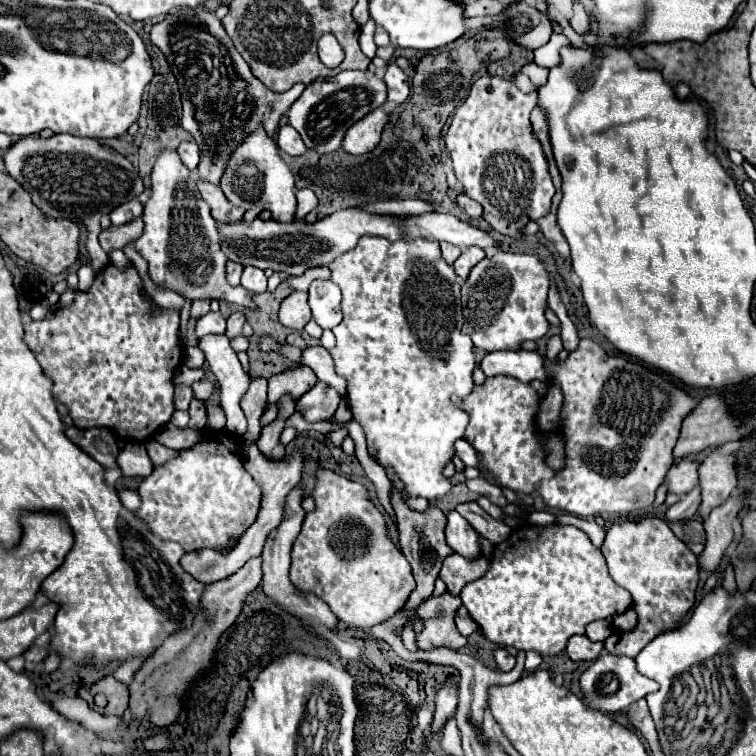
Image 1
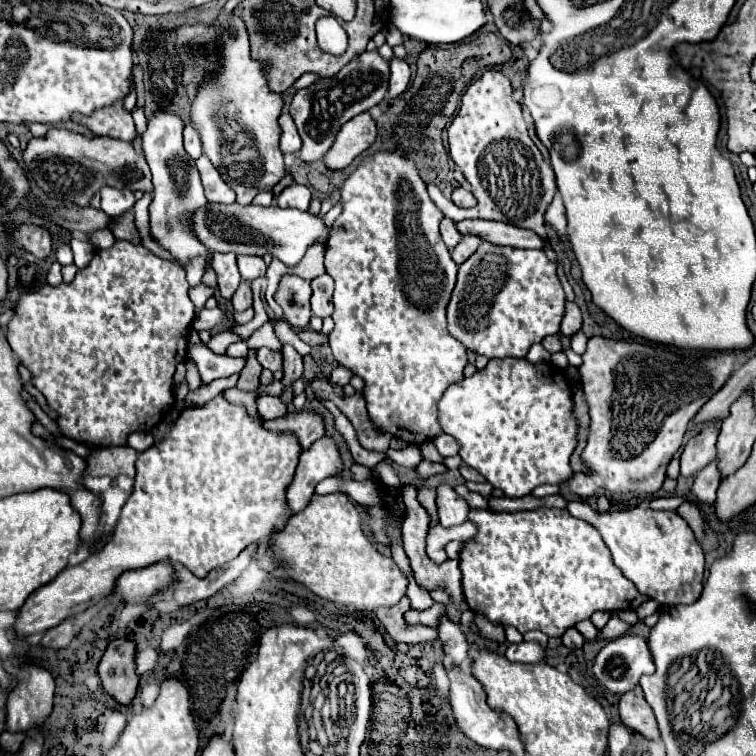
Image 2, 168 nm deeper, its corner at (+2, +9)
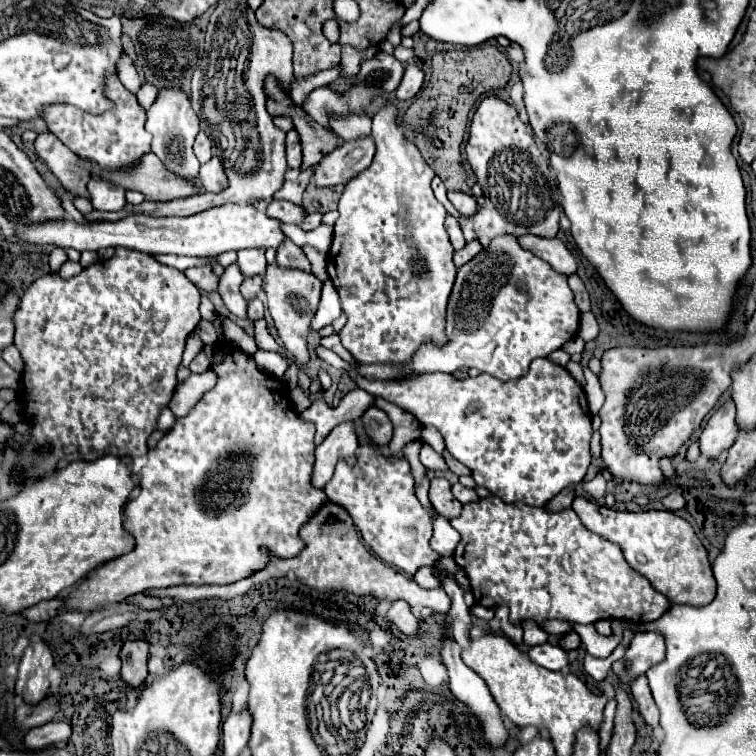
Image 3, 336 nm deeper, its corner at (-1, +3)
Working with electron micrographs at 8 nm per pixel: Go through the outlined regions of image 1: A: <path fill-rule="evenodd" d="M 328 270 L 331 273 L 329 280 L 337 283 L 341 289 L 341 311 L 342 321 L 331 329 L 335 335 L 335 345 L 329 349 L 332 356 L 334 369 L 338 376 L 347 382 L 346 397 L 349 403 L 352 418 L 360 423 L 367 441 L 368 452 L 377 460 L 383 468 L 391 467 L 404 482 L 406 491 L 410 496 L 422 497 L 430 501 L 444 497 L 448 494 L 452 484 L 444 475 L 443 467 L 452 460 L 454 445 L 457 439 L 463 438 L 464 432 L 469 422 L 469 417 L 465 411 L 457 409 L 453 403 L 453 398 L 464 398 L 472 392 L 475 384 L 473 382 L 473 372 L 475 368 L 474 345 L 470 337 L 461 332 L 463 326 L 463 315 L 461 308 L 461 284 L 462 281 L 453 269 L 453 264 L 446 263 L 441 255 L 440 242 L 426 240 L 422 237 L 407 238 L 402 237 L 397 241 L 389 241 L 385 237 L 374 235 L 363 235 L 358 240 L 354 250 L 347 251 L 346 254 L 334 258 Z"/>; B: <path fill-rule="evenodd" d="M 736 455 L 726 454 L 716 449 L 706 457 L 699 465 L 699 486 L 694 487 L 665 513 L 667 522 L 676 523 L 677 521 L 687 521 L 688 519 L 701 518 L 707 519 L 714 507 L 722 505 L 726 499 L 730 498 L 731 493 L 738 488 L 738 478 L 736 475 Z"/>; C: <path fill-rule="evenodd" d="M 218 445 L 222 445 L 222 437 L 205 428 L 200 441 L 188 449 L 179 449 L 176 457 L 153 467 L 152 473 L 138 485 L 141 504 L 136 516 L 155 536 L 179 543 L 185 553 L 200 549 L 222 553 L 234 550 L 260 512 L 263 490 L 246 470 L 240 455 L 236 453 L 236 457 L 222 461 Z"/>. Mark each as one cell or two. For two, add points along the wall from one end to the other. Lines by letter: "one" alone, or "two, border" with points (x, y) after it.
A: one
B: two, border (699, 485), (701, 502), (697, 513), (698, 516)
C: one

